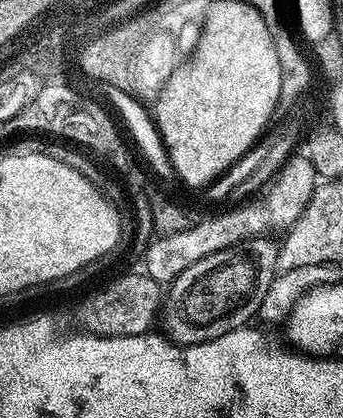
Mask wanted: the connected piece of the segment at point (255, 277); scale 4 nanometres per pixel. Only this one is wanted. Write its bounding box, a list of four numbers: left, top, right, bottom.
[163,236,278,345]

